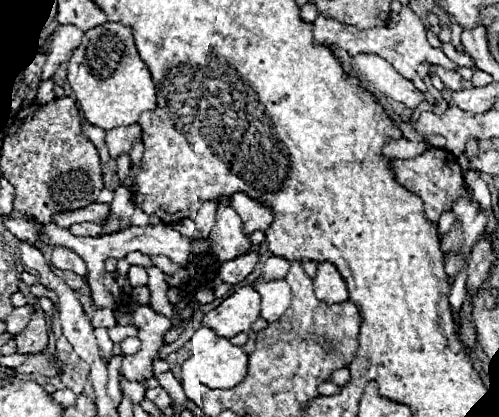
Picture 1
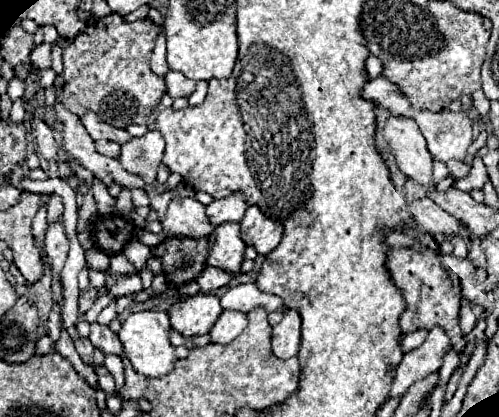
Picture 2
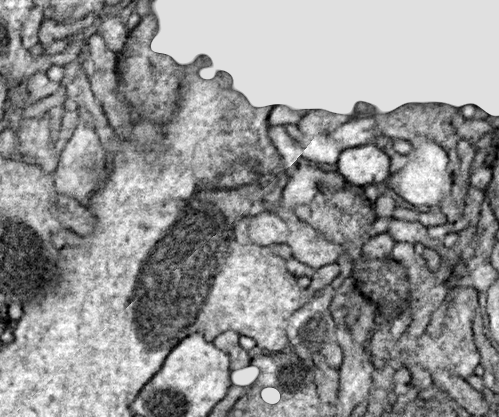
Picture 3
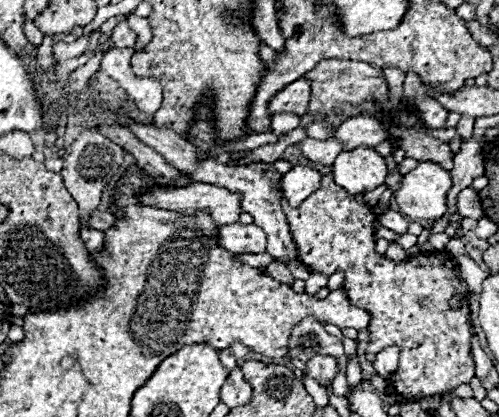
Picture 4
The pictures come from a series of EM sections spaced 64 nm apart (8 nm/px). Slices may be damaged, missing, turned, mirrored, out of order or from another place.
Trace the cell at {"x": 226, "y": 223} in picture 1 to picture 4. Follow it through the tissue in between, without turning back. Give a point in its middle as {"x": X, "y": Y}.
{"x": 302, "y": 181}

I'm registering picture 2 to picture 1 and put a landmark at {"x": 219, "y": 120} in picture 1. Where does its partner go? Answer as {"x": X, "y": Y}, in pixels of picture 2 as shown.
{"x": 267, "y": 137}

